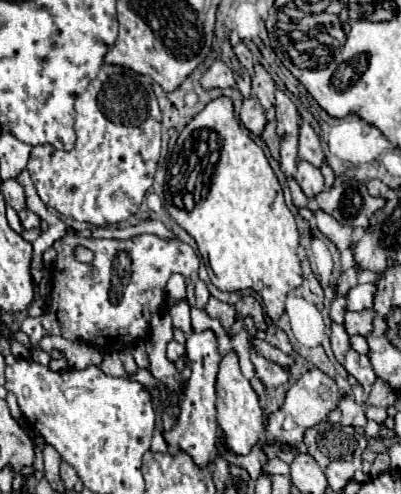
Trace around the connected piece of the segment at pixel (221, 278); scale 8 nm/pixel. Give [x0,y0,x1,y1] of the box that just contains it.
[164,96,302,320]

